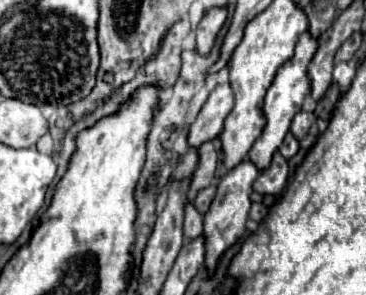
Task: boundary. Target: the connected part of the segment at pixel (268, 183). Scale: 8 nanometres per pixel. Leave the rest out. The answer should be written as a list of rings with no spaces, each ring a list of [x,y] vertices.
[[[275,152],[269,168],[261,170],[257,180],[253,182],[253,190],[257,190],[259,194],[273,194],[273,196],[277,196],[285,188],[287,176],[289,176],[287,160],[279,152]]]

